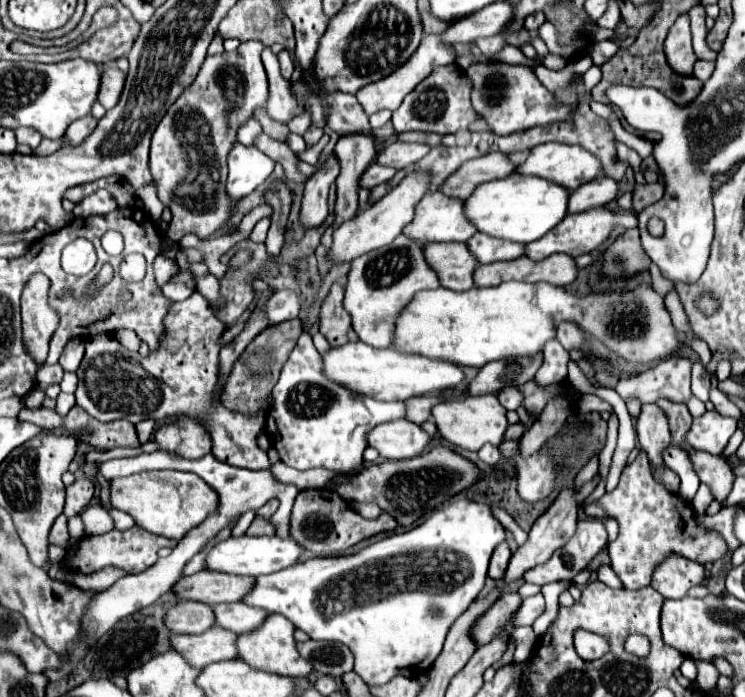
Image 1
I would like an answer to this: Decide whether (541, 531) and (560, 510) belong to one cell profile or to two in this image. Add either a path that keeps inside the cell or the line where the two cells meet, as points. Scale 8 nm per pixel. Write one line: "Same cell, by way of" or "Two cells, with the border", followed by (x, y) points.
Same cell, by way of (545, 521)

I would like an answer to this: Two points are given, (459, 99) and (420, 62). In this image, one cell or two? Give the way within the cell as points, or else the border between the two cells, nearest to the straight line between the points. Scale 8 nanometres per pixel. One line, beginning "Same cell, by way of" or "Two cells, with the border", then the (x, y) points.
Two cells, with the border (393, 112), (401, 106), (403, 99), (415, 87), (419, 86), (419, 83), (422, 83), (438, 68), (455, 64)

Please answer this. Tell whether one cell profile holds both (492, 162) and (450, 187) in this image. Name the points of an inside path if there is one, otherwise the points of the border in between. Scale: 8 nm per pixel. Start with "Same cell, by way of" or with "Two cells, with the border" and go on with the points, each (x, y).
Same cell, by way of (470, 169)

